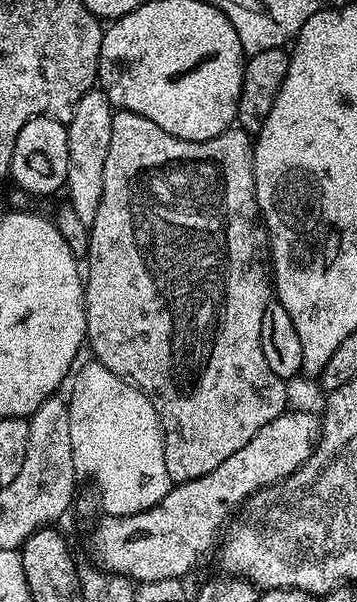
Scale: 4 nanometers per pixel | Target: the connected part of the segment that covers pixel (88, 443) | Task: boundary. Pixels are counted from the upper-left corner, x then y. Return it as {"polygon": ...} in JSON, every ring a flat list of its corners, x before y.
{"polygon":[[89,360,79,370,72,375,73,391,67,394,71,416,71,448,78,475,90,474,93,477,93,482,97,485,100,509,105,510,106,515,118,518,143,512,159,504,159,500,167,496,171,483,167,476,167,463,163,461,165,433,161,430,159,416,151,400,147,400,145,393,133,383,115,376,115,372,111,372,102,362]]}

